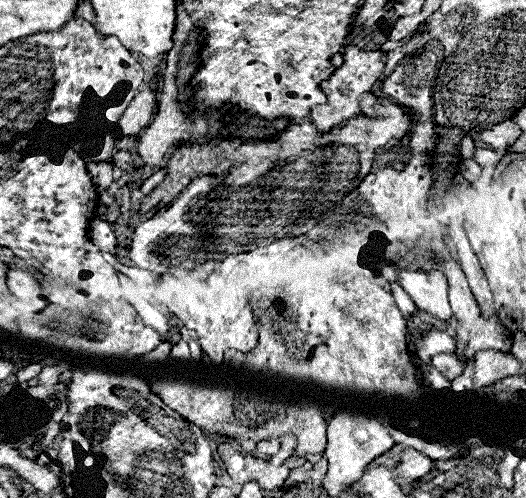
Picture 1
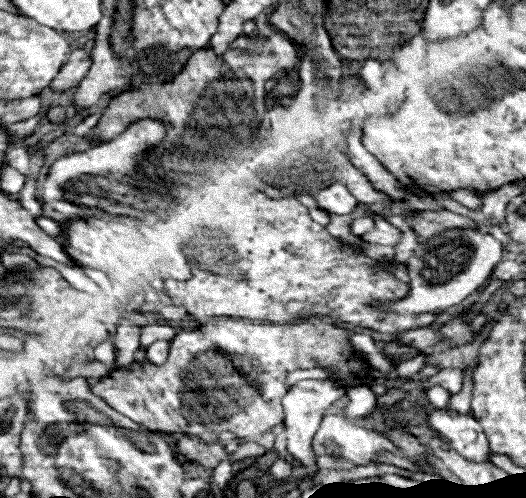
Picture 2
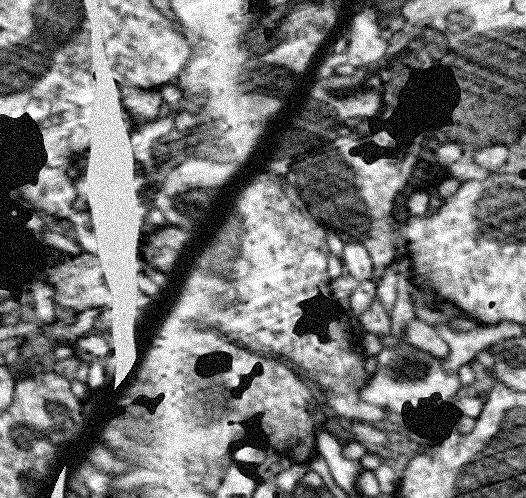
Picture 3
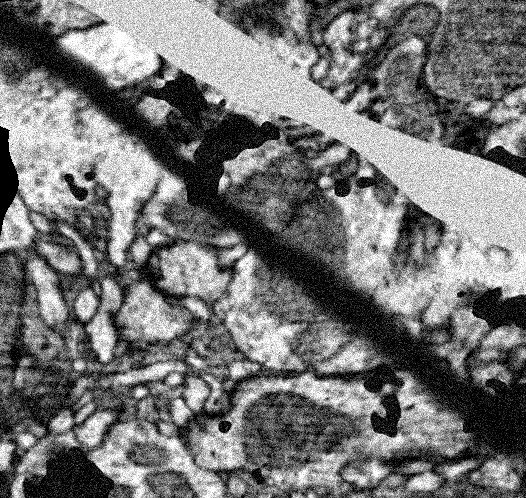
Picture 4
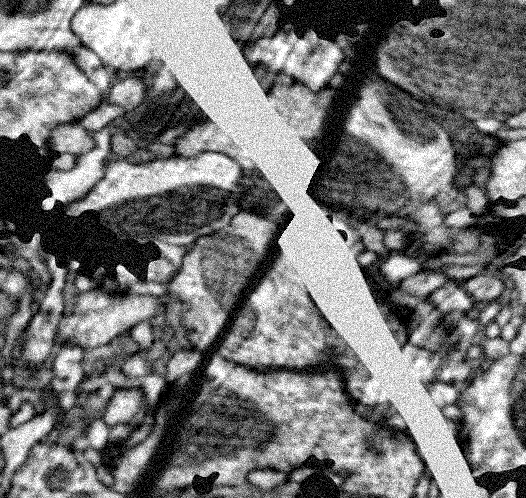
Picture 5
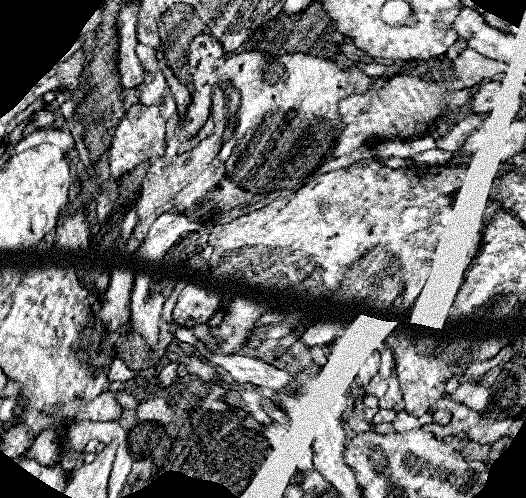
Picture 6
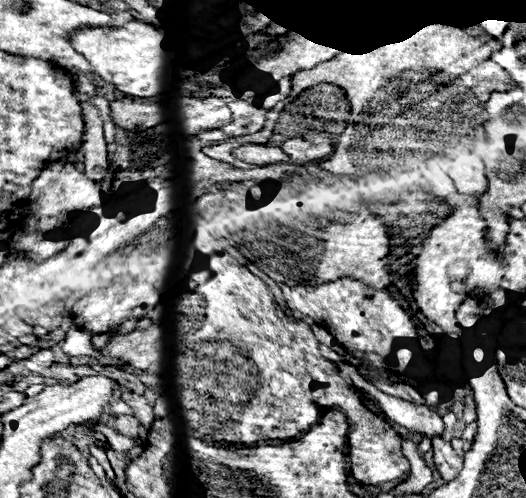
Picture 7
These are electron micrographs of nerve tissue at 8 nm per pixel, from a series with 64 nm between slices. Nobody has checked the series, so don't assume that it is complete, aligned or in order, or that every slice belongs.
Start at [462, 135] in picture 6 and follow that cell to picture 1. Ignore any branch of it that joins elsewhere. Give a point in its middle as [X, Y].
[452, 367]

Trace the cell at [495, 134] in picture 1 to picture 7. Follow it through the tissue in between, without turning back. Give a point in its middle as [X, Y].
[472, 178]

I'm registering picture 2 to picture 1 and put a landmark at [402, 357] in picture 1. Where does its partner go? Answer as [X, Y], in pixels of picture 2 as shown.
[335, 251]

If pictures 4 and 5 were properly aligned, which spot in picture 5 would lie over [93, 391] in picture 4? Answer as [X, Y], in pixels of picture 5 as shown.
[18, 406]

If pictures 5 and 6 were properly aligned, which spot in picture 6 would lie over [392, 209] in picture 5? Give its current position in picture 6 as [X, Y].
[336, 133]

